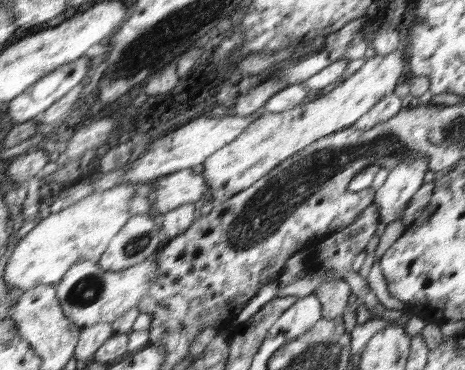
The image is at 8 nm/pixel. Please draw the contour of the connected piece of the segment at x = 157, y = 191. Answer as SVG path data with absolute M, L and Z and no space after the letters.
M188 168L159 178L152 189L149 199L154 209L164 214L184 204L204 202L202 197L209 192L209 183L202 174L194 174L193 169Z

